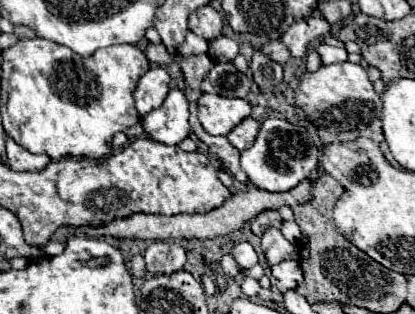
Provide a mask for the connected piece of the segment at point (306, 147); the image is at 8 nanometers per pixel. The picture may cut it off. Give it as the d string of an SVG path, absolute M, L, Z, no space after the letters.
M267 118L257 134L255 144L241 152L241 168L247 172L249 182L267 192L287 192L301 180L309 178L319 164L319 150L309 138L303 126L295 126L287 120Z

